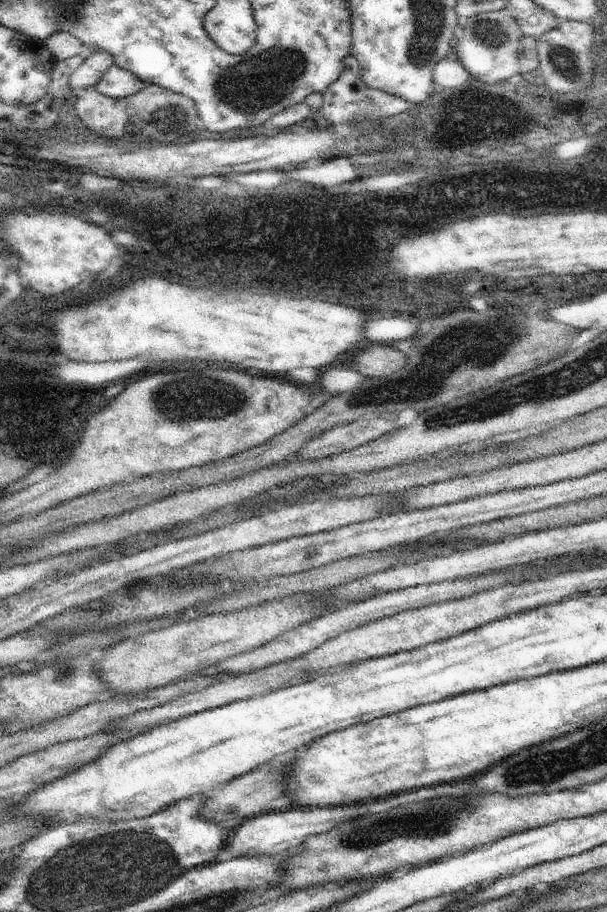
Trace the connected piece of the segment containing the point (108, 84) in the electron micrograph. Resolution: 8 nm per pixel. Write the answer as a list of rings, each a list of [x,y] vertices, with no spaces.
[[[113,64],[106,69],[104,76],[94,87],[100,94],[118,100],[136,94],[136,92],[142,90],[147,85],[146,80],[140,80],[130,70],[120,68],[118,64]]]

